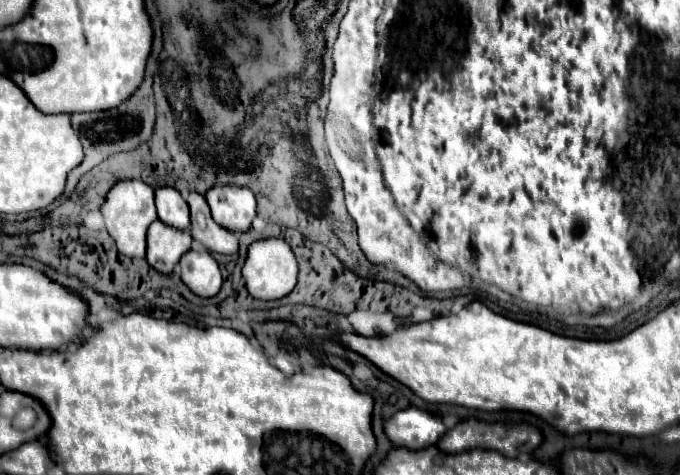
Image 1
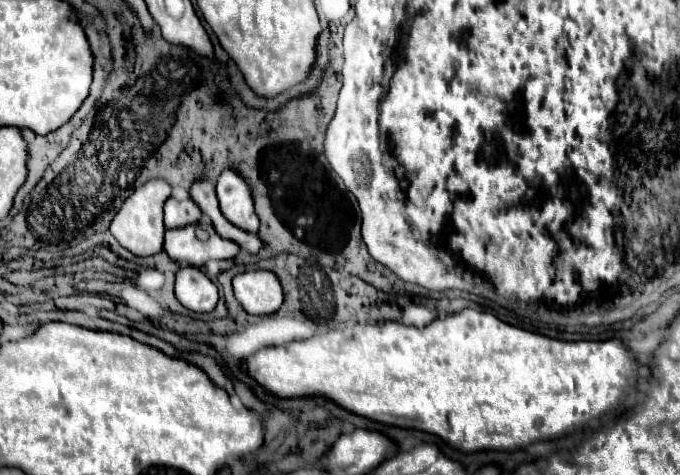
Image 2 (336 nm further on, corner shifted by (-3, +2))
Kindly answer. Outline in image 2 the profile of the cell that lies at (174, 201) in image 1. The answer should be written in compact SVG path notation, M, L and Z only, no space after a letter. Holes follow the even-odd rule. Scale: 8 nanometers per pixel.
M169 197L165 201L165 227L167 229L177 229L185 227L191 223L199 223L201 211L191 199L175 199Z

